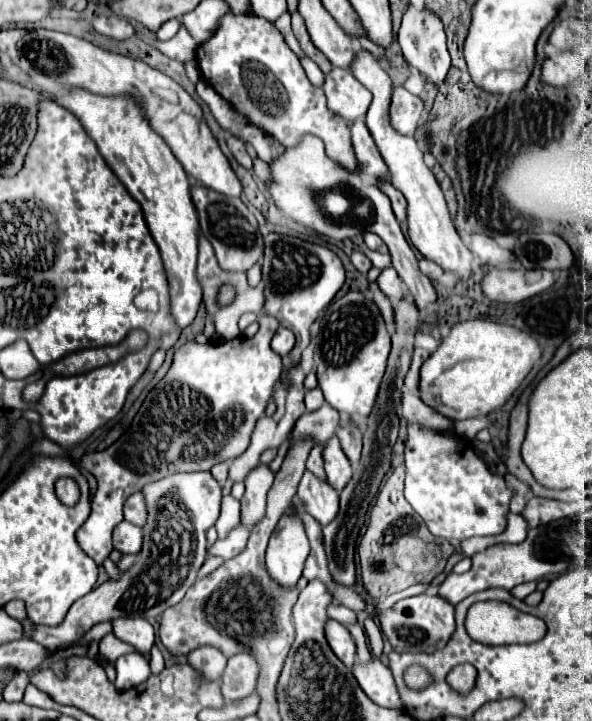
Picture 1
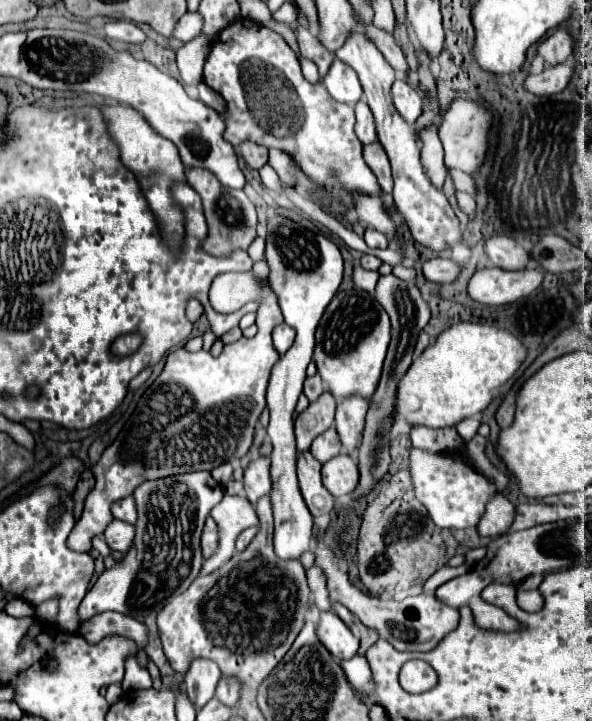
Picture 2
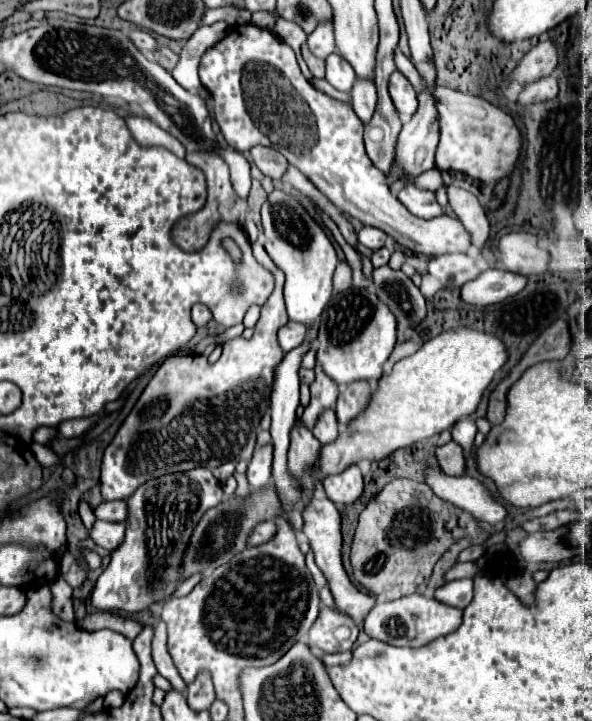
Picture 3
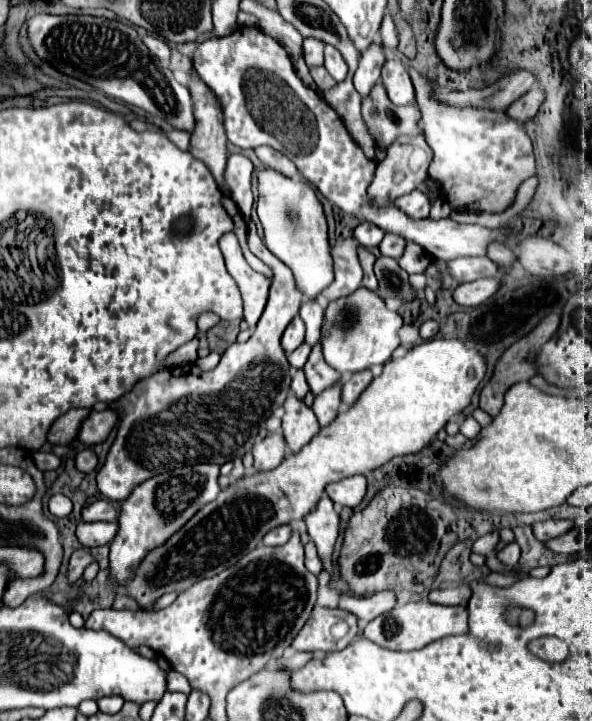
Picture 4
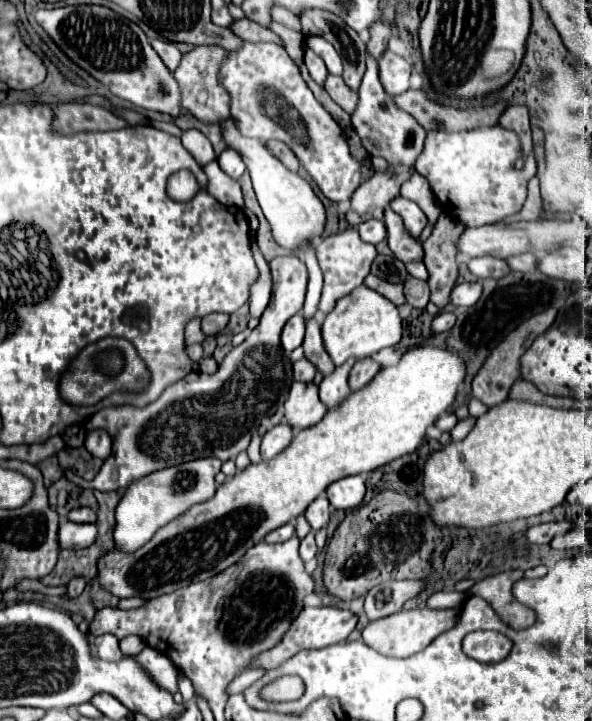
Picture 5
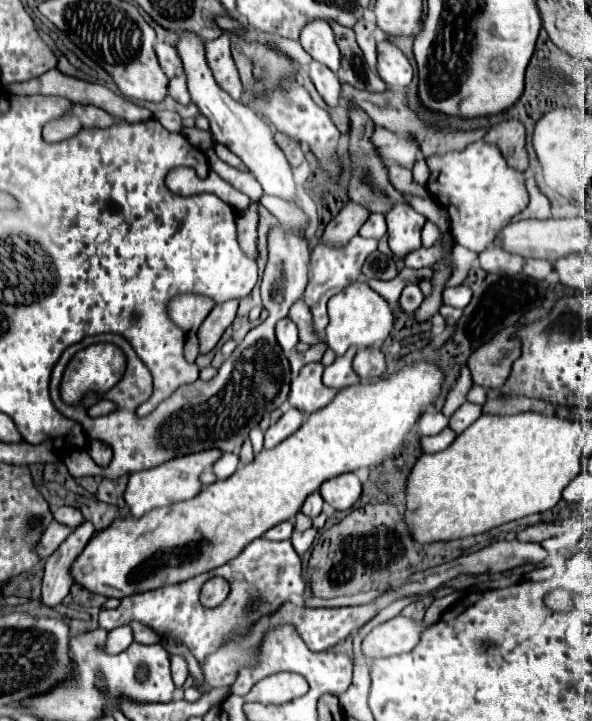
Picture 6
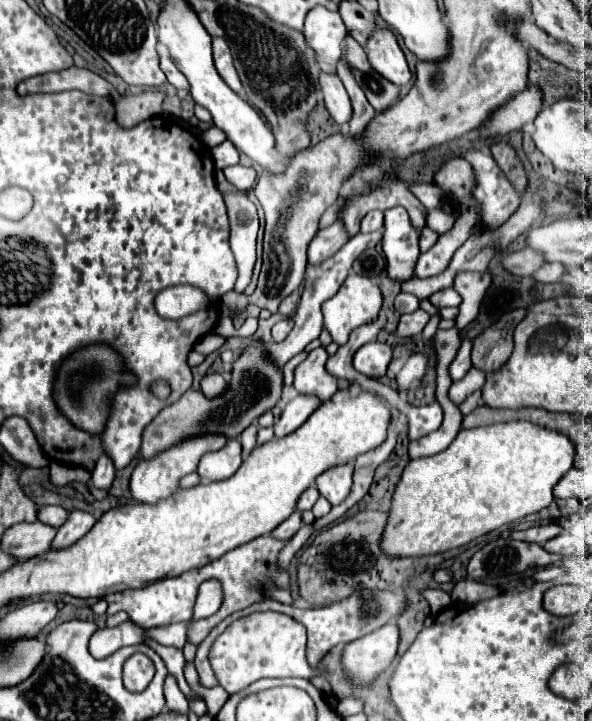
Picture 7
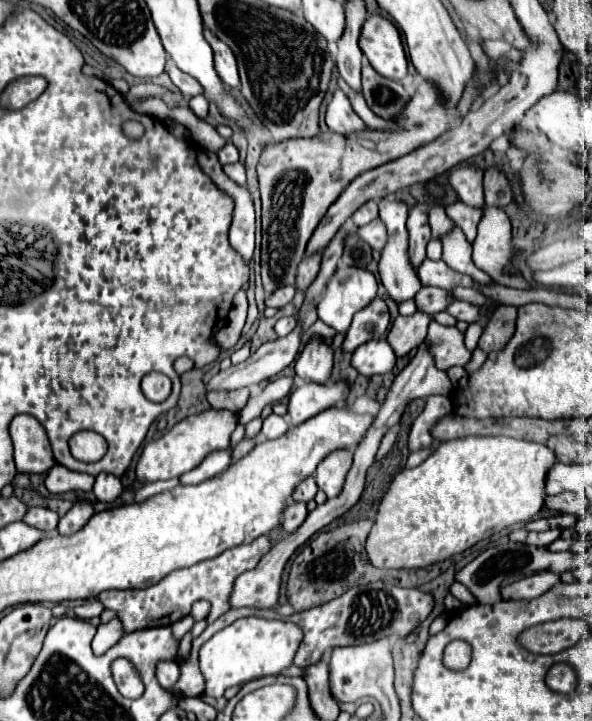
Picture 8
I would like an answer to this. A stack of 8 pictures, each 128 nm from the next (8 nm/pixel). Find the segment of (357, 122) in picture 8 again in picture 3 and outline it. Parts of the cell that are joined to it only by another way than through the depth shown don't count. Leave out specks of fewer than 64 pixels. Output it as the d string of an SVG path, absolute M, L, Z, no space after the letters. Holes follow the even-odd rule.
M332 20L320 22L316 26L316 30L308 36L308 46L312 48L312 52L316 52L316 56L326 58L336 50L336 42L334 42L334 24Z

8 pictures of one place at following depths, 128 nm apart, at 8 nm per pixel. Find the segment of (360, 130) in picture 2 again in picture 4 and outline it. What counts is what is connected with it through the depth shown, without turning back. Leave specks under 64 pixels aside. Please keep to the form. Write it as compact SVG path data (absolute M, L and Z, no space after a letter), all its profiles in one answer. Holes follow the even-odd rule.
M372 44L368 52L360 56L360 66L354 72L354 88L360 92L362 98L370 94L370 90L380 80L380 70L386 62L386 52L380 52L380 44Z

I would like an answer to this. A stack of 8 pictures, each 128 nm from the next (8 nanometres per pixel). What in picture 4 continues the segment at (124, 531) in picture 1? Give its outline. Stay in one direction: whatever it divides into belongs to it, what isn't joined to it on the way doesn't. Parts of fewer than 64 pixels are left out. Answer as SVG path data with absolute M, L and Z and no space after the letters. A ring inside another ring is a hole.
M80 522L76 528L76 536L80 544L86 548L110 544L116 532L118 532L118 522Z

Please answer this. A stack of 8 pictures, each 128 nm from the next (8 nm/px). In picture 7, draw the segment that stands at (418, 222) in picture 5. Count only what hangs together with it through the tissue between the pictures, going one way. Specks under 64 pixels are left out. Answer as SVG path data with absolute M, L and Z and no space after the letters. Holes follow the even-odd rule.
M402 206L384 212L384 238L382 250L388 260L388 274L404 282L412 278L414 264L420 256L418 248L420 232L414 228L408 212Z

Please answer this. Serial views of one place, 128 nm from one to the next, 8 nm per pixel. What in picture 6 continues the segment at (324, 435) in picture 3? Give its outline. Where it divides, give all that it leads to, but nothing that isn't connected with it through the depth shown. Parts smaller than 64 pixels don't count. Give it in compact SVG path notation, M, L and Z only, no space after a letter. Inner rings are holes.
M352 348L352 352L346 352L344 356L336 358L334 364L330 364L324 370L324 376L322 376L324 386L330 386L334 390L342 390L346 386L354 386L354 384L360 382L360 378L352 370L352 358L354 358L354 354L356 354L356 348Z

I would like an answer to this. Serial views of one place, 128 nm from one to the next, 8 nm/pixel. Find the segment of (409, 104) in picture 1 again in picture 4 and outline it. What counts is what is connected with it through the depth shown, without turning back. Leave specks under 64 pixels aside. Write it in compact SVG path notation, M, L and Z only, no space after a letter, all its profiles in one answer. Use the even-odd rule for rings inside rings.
M388 60L384 64L382 82L384 82L384 88L388 92L388 98L394 104L398 104L398 106L414 104L414 86L412 86L412 80L410 80L406 68L400 62Z

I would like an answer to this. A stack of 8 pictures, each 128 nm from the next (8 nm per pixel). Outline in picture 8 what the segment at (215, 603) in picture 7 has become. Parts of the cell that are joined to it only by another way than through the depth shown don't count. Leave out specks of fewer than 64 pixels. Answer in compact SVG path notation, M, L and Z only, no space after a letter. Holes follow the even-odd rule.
M198 600L194 606L192 606L192 618L194 618L194 622L200 622L200 620L204 620L208 614L210 614L210 602L208 600ZM114 618L112 622L108 624L100 624L98 626L98 632L92 640L92 650L96 656L104 654L108 648L112 648L120 638L124 636L124 628L122 628L122 622L118 618Z

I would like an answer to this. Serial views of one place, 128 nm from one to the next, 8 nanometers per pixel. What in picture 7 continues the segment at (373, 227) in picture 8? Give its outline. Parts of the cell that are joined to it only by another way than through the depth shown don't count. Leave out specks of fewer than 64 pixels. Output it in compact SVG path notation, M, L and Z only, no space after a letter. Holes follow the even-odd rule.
M358 232L356 236L352 236L348 240L348 244L336 252L332 258L320 262L320 264L310 264L308 270L306 270L306 284L304 284L304 290L302 290L302 300L300 300L300 306L296 310L296 316L294 316L294 328L292 332L288 334L288 338L284 340L284 344L270 344L268 346L268 354L272 354L272 360L276 360L276 364L286 364L292 356L296 356L298 352L302 352L306 348L306 344L310 344L312 340L316 340L324 328L324 316L322 316L322 304L332 298L338 288L344 284L346 276L350 274L352 270L352 264L354 260L366 250L366 248L374 248L378 242L382 240L382 232L372 232L372 234L362 234Z

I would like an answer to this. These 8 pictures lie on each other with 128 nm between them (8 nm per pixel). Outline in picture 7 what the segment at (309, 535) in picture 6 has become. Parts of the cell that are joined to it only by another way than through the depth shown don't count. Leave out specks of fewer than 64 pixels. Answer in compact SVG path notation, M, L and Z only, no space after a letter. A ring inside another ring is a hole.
M392 410L392 424L390 424L390 430L388 430L388 440L384 444L380 444L378 448L362 454L356 458L356 478L354 478L354 490L352 490L352 496L348 500L344 500L342 504L334 506L332 512L328 516L322 516L314 522L314 530L322 530L326 528L328 524L334 522L334 518L340 518L346 514L346 510L350 506L354 506L366 492L368 492L368 486L372 482L372 476L374 476L374 470L390 456L390 452L394 450L394 444L396 444L396 418L398 418L398 410Z

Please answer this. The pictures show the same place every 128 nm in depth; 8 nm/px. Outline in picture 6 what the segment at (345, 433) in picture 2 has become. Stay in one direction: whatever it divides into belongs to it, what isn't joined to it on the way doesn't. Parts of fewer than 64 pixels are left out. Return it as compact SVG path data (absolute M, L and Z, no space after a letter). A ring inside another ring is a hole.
M364 348L364 352L356 352L354 356L354 372L360 376L360 380L368 380L368 378L380 378L382 372L386 368L384 362L384 354L382 352L374 352L372 348Z

